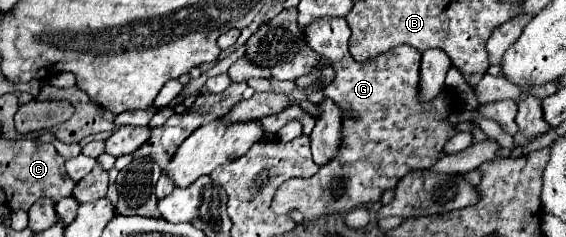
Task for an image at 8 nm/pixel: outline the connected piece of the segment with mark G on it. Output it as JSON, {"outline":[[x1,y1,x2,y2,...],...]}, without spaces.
{"outline":[[327,19,327,21,315,21,315,25,311,25,311,29,307,29,307,43,325,59,329,59,333,63,333,69,337,71,337,77,333,83,327,85,327,89,323,89,323,93,333,99,343,111,347,111,349,119,343,121,343,145,339,149,337,159,333,159,331,163,323,165,319,169,319,173,311,179,299,179,299,181,285,181,273,197,271,209,275,213,289,213,291,209,297,209,305,215,305,221,317,221,323,219,327,215,339,215,339,213,347,213,359,205,365,203,375,203,381,201,383,191,387,189,395,189,395,185,399,183,399,179,403,175,407,175,411,169,427,169,431,167,439,153,443,151,443,145,457,133,455,127,451,123,445,121,445,117,453,111,457,111,453,105,445,103,445,97,449,95,447,91,443,91,437,101,431,103,421,103,417,99,419,93,419,61,421,55,415,53,415,49,407,47,407,45,399,45,395,49,389,49,381,55,377,55,375,59,367,61,367,63,357,63,355,59,351,59,349,51,347,51,347,41,349,41,349,25,345,19]]}

